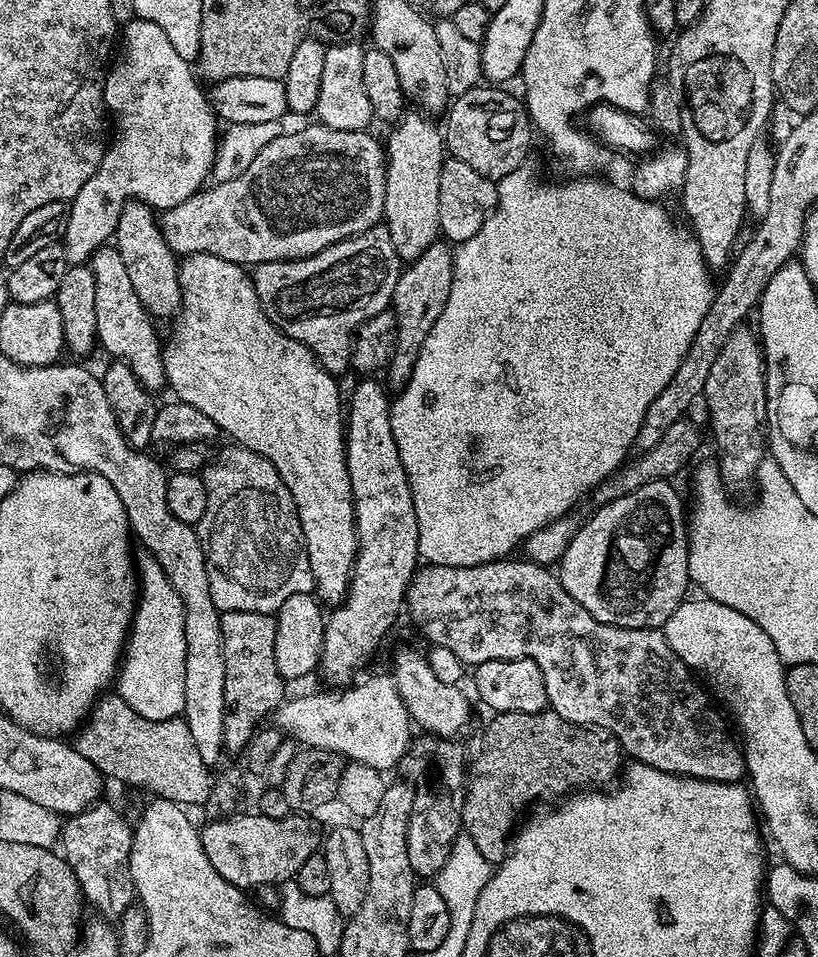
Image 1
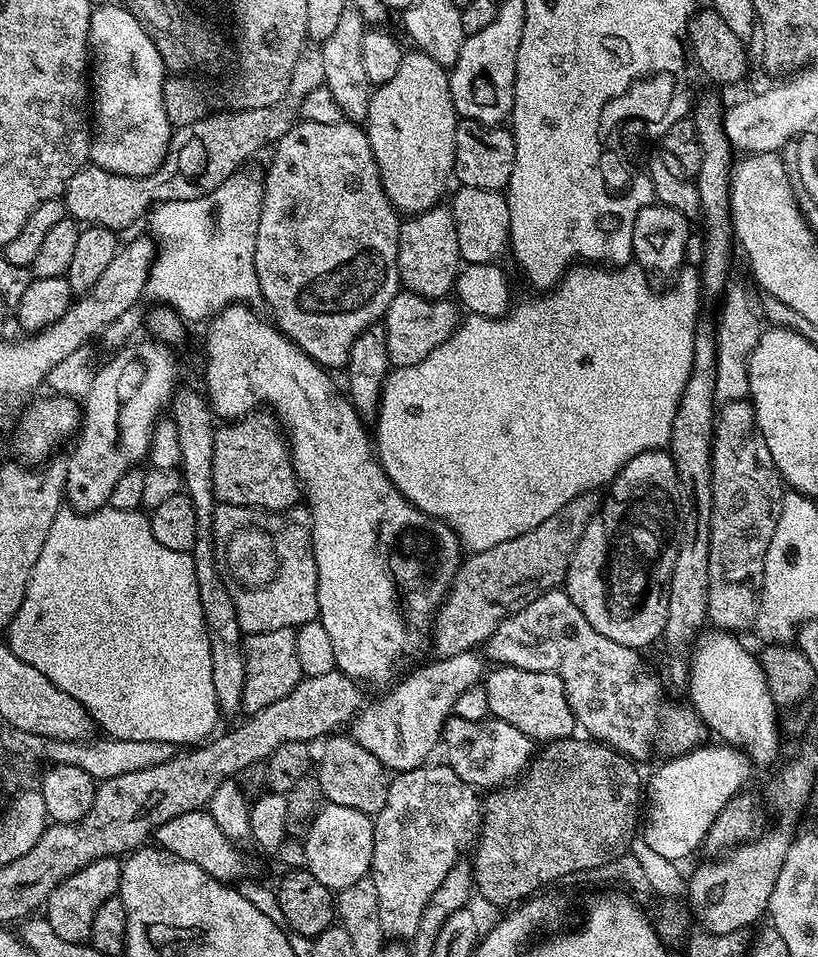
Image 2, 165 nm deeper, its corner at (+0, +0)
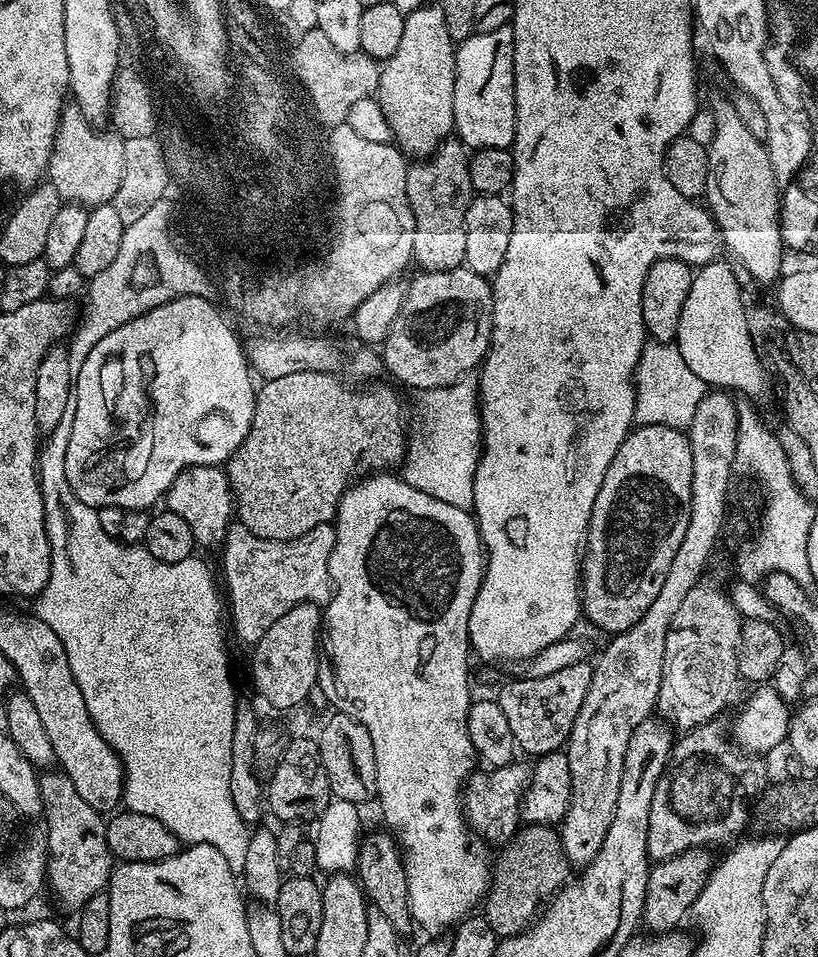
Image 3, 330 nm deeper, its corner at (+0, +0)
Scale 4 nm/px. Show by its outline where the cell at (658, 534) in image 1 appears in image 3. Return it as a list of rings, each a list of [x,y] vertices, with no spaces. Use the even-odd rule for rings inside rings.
[[[640,424],[635,430],[629,432],[622,442],[618,454],[610,462],[606,470],[606,478],[598,490],[598,498],[594,498],[594,510],[590,514],[586,547],[582,552],[582,579],[580,581],[580,594],[582,597],[582,612],[592,624],[597,624],[608,634],[619,634],[630,630],[654,606],[654,600],[662,590],[662,582],[670,574],[670,566],[674,566],[674,554],[678,554],[678,546],[682,546],[682,537],[686,535],[686,526],[690,526],[690,504],[692,502],[692,483],[694,482],[694,454],[688,441],[687,431],[662,426],[661,424]]]

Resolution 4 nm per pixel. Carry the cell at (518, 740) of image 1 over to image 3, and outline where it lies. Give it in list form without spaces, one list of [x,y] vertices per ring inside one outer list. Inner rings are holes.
[[[546,824],[521,827],[516,835],[503,845],[501,852],[504,853],[494,860],[488,895],[482,904],[482,915],[490,922],[497,937],[503,938],[518,935],[537,919],[545,901],[559,892],[569,879],[570,865],[564,855],[564,843],[559,831]]]

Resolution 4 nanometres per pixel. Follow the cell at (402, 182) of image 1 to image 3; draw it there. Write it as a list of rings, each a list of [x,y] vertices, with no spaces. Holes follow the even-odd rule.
[[[425,3],[423,8],[405,15],[404,29],[402,38],[398,41],[398,50],[394,50],[391,58],[383,61],[380,69],[380,84],[374,95],[375,99],[380,101],[382,110],[386,114],[386,122],[390,122],[393,141],[405,157],[427,158],[453,135],[456,49],[457,45],[450,38],[450,30],[446,30],[446,18],[439,3]]]

